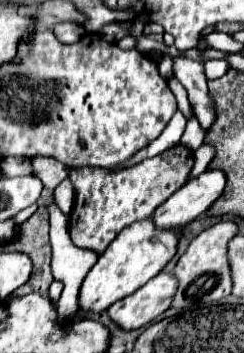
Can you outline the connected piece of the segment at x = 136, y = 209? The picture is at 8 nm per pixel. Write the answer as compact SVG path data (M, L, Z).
M175 145L157 157L145 159L139 165L115 173L97 167L71 169L69 179L75 187L75 207L69 215L69 233L75 247L101 255L123 227L151 217L163 201L167 201L179 187L187 183L193 161L193 151L189 147Z

